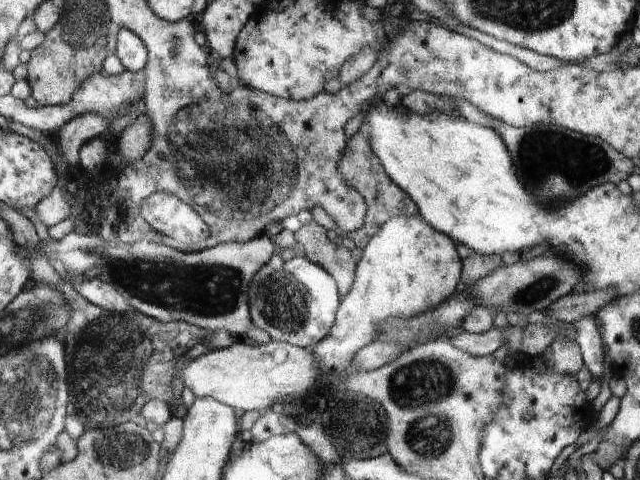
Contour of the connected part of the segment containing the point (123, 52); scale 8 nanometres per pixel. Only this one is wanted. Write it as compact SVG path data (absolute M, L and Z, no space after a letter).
M121 28L117 35L117 46L115 53L121 60L124 69L127 71L142 71L147 63L147 48L142 39L129 31L127 28Z

